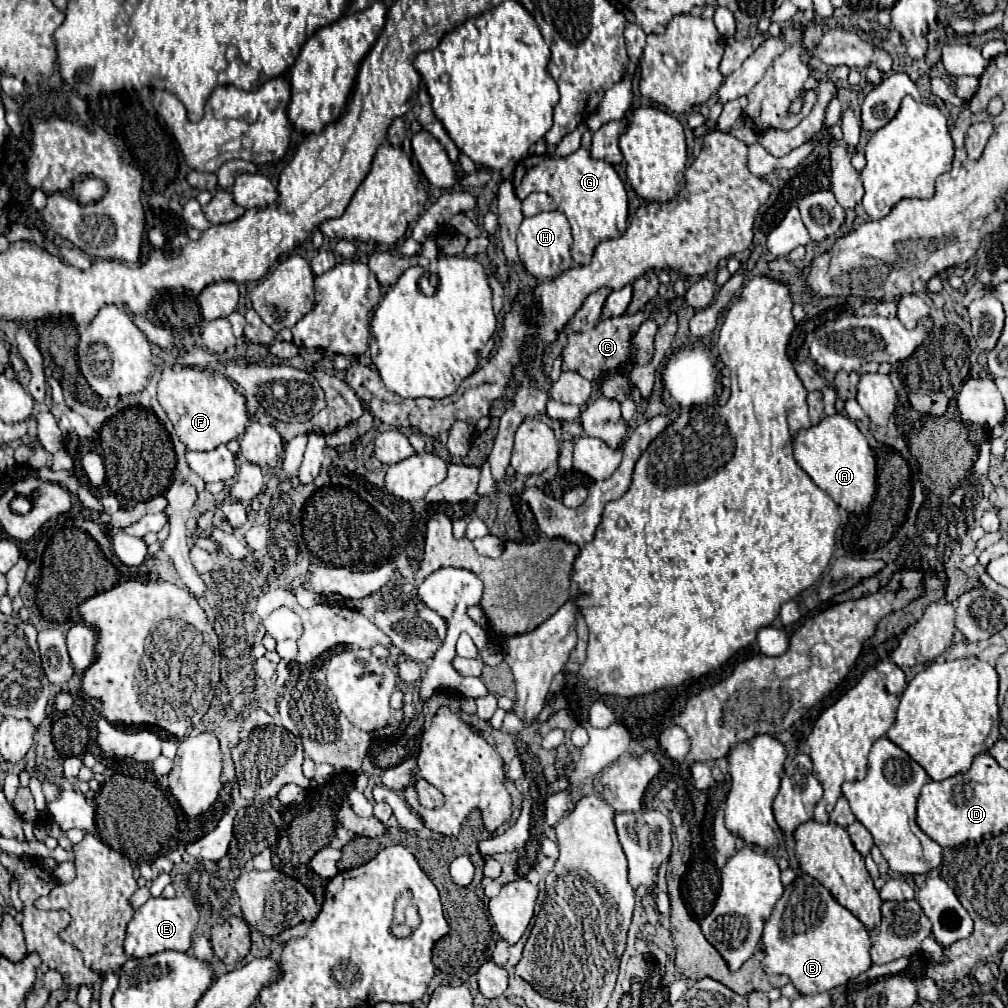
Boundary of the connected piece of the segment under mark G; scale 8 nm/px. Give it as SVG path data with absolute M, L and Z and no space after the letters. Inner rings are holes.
M579 148L567 158L527 156L515 168L513 188L517 198L527 198L531 192L547 192L557 208L567 216L573 230L571 256L575 264L591 262L593 250L607 238L617 238L627 230L627 192L615 168L603 160L593 160L589 150Z

